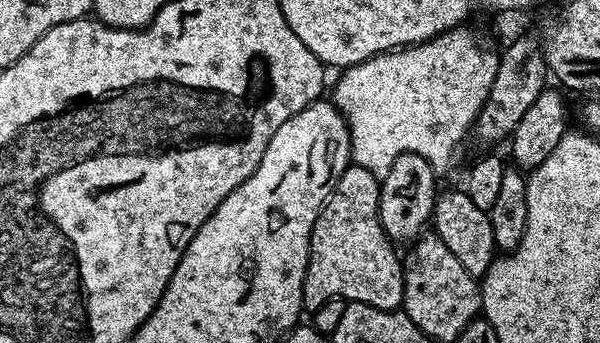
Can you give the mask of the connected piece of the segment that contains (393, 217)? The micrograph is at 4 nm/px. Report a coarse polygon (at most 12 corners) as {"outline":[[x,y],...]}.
{"outline":[[421,155],[393,159],[379,183],[392,242],[414,242],[435,212],[437,170]]}

